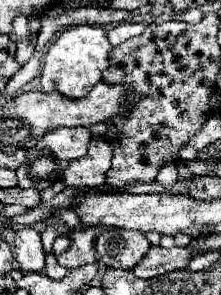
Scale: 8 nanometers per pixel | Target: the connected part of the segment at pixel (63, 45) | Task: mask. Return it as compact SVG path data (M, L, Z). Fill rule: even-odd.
M73 25L65 29L51 45L43 59L41 71L41 89L45 93L59 91L65 97L81 99L85 97L95 83L101 81L101 73L109 67L109 51L111 43L107 41L107 33L99 25Z

